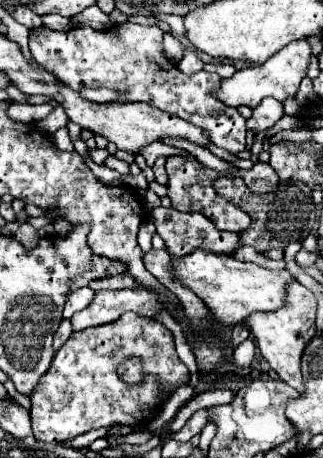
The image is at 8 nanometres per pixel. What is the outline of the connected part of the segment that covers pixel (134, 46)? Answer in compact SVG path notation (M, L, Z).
M123 23L107 31L95 31L91 27L77 27L69 31L51 31L39 27L31 31L29 49L33 59L49 69L59 81L79 91L83 87L109 87L121 97L117 101L147 101L161 111L169 111L191 125L207 131L209 139L229 153L245 149L245 119L237 109L213 99L211 93L219 87L221 77L217 73L201 71L187 77L169 61L163 53L163 31L157 25Z

